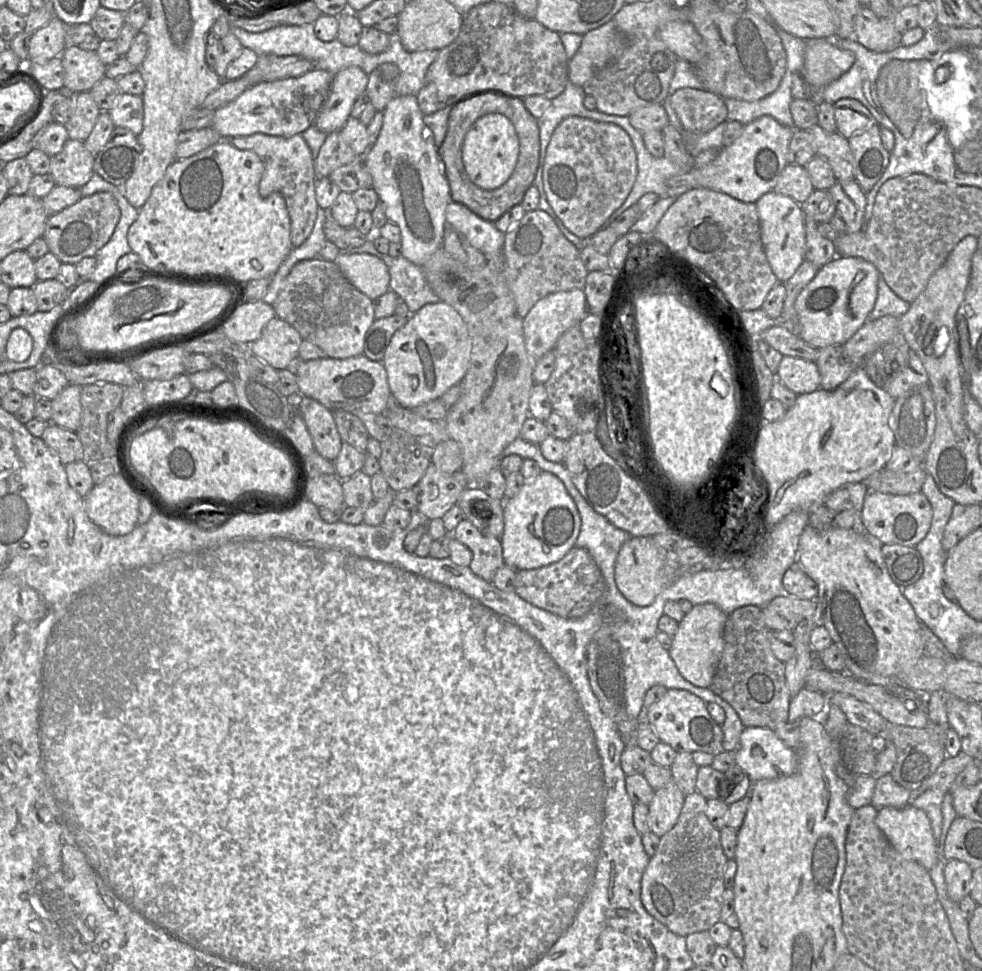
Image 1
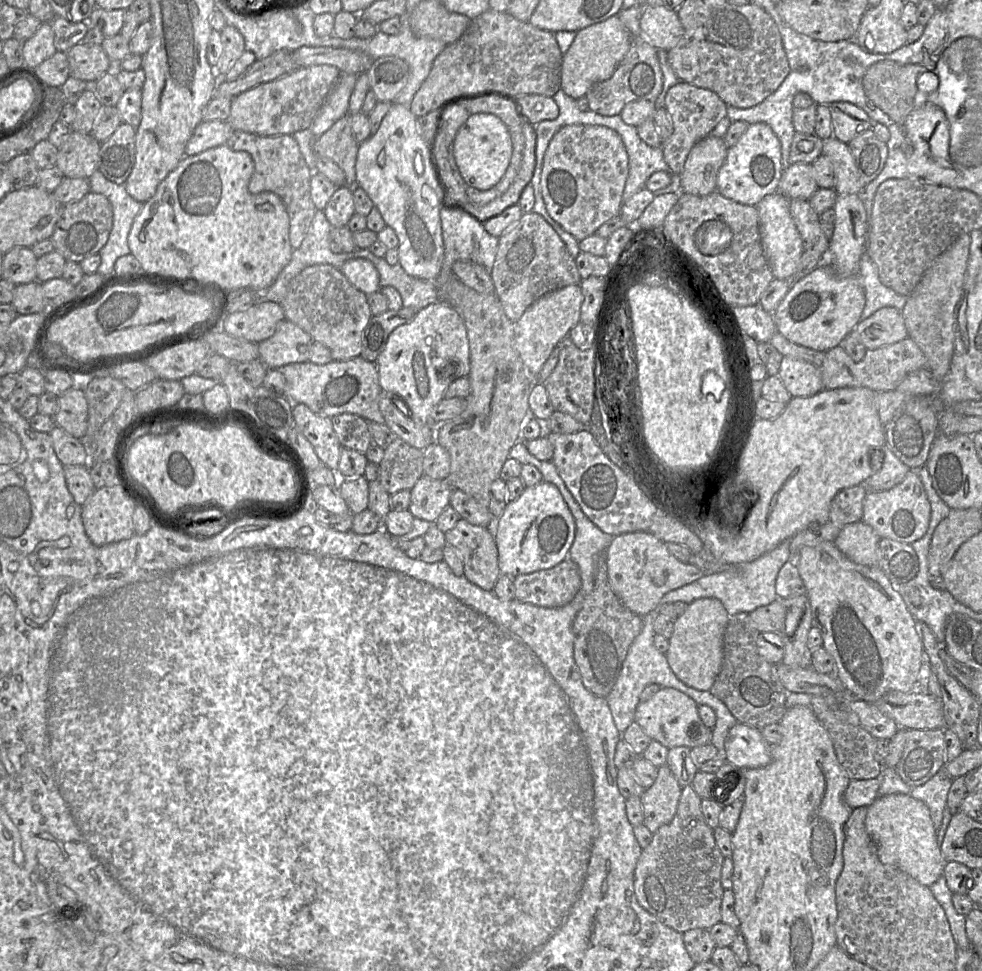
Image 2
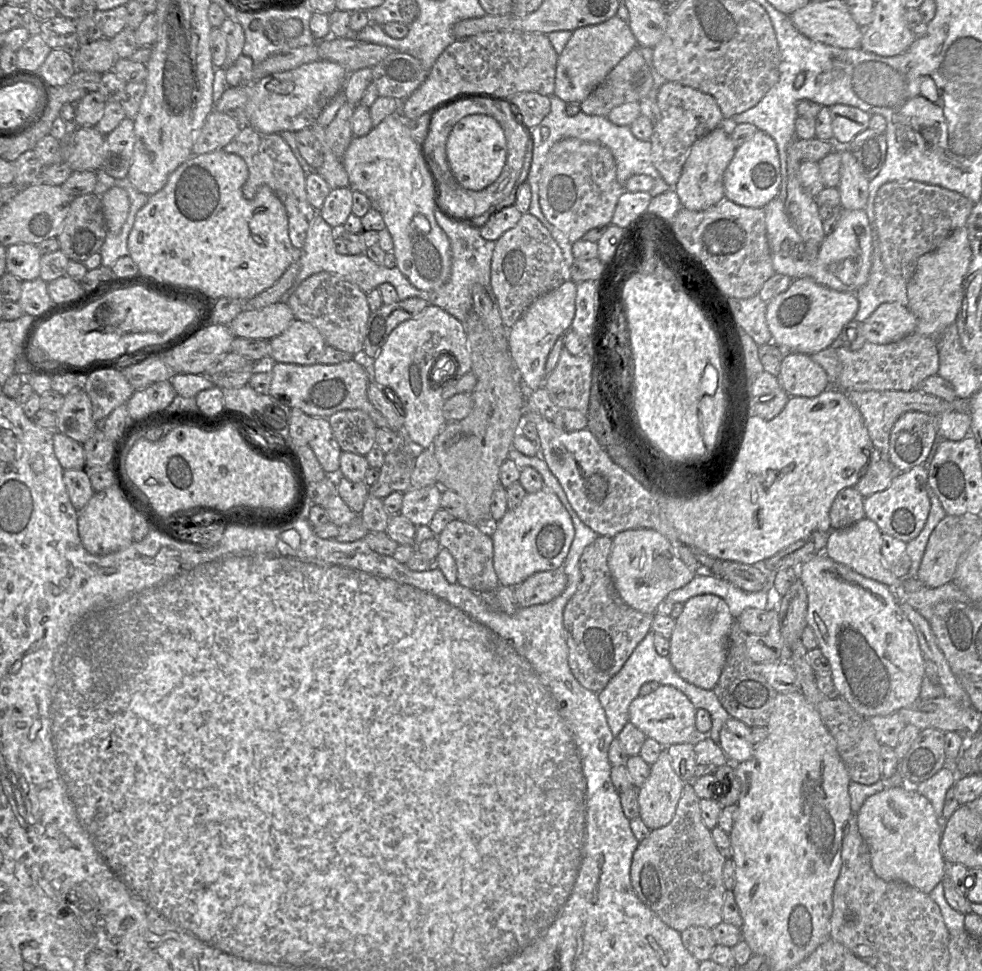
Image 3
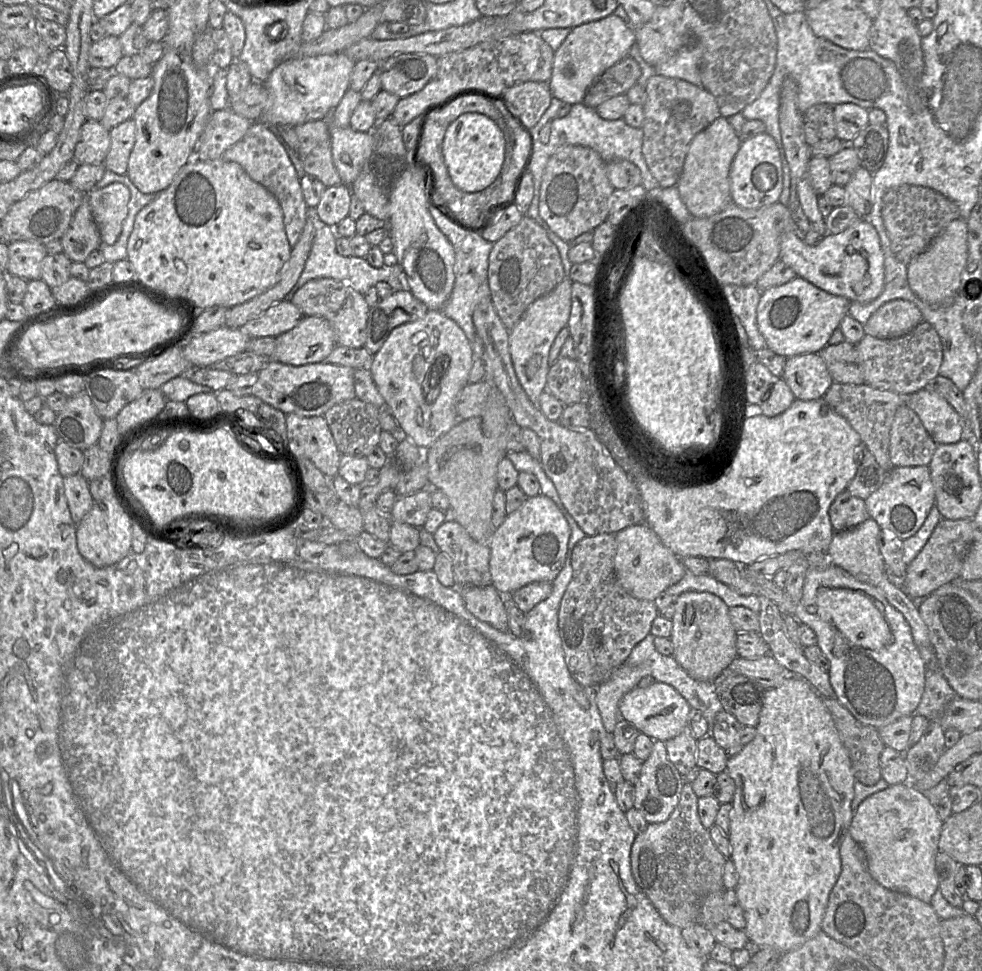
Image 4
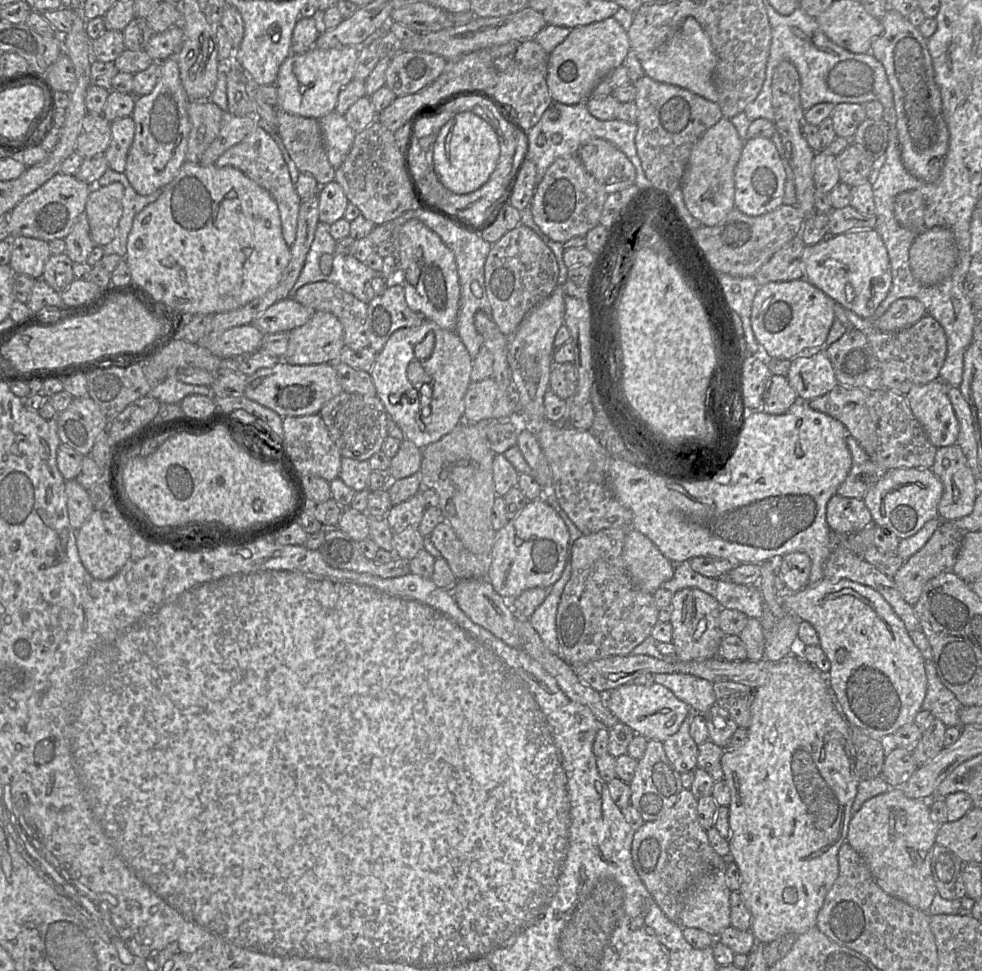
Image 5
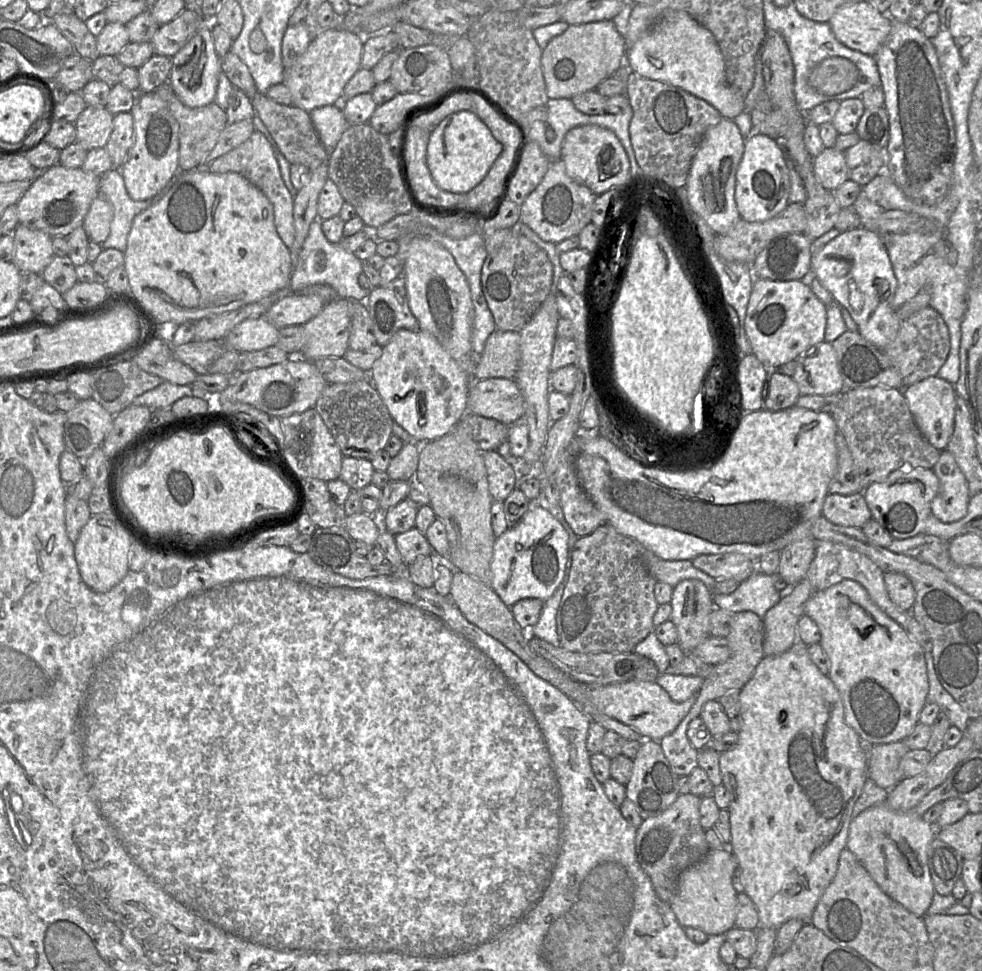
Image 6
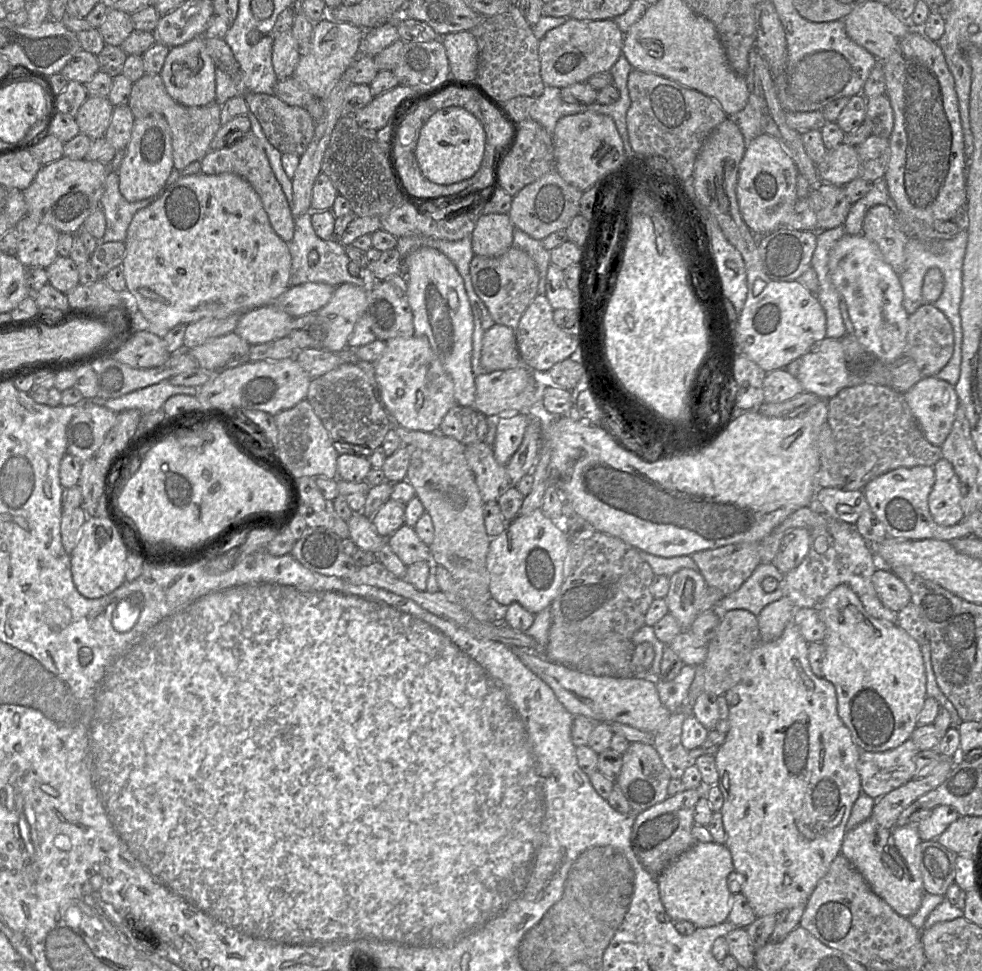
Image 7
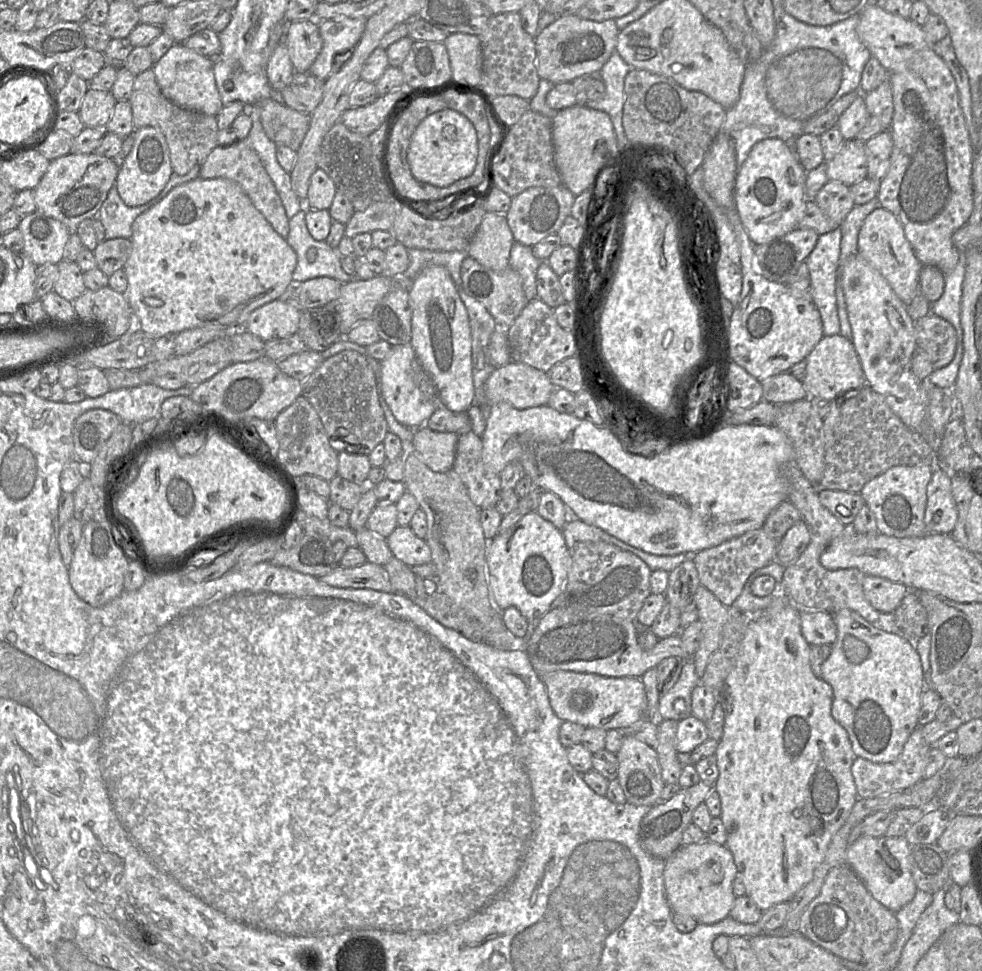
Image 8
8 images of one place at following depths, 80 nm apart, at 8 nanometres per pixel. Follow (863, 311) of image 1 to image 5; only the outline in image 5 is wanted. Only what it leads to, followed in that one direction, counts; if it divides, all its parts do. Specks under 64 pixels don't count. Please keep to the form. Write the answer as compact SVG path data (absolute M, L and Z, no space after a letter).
M806 278L769 282L760 286L752 305L751 325L767 353L777 359L792 359L805 349L821 346L835 319L835 301Z

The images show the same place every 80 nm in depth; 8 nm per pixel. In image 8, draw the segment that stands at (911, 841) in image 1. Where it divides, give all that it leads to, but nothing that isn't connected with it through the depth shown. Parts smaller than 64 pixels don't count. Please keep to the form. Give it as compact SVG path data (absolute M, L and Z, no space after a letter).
M862 835L846 851L846 863L862 880L870 894L896 913L913 900L918 890L910 868L910 844L905 836Z

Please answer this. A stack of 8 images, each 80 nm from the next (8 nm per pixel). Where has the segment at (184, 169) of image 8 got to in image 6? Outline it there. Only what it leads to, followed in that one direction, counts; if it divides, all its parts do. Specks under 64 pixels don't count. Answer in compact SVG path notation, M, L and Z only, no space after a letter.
M168 82L159 86L154 92L167 102L179 125L179 170L190 171L204 167L206 156L214 148L221 132L228 123L225 110L215 102L197 108L188 107L175 95Z

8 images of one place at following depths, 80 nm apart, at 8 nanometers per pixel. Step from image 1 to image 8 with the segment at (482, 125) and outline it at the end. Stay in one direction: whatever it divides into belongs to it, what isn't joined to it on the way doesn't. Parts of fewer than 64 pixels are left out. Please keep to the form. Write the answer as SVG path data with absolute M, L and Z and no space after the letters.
M446 108L424 118L416 127L407 151L412 175L419 181L446 187L470 176L476 166L478 140L476 129L463 114Z

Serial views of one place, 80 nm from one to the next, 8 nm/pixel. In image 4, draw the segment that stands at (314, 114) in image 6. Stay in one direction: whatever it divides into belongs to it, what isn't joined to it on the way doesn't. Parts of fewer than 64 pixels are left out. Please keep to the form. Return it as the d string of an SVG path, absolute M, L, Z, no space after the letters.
M330 124L330 138L333 163L342 183L350 186L375 150L376 133Z

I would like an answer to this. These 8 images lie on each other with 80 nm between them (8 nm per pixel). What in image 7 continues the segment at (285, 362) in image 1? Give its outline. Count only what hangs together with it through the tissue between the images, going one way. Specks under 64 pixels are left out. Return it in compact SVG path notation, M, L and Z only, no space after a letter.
M351 283L335 288L330 301L316 314L325 329L323 349L339 352L348 347L348 339L357 321L367 312L368 289Z

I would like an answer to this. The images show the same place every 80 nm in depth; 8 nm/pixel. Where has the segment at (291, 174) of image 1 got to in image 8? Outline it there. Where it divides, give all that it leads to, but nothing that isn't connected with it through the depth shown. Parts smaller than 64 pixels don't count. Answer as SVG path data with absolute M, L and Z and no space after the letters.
M246 139L228 146L216 146L202 163L200 177L204 179L225 178L237 183L273 229L282 237L287 237L289 218L282 201L259 155L247 143Z

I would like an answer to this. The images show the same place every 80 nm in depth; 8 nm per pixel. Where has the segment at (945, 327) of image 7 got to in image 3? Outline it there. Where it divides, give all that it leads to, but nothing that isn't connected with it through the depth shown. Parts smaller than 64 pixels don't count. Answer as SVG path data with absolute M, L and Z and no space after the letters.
M917 332L888 344L865 342L856 351L850 351L842 345L836 349L836 353L841 362L841 372L832 387L843 391L911 391L915 390L919 383L928 376L937 374L939 368L939 354L935 338Z

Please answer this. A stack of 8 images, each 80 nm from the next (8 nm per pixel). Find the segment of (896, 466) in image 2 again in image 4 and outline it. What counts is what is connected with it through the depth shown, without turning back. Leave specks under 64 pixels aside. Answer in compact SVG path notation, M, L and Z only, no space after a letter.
M864 443L855 448L855 461L858 465L857 472L846 491L852 496L865 500L881 487L888 472L879 466Z

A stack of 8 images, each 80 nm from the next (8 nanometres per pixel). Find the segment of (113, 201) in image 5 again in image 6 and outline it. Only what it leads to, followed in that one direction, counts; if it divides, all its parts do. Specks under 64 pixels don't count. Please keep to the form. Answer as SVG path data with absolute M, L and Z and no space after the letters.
M99 195L92 202L82 225L91 241L102 244L109 236L112 219L112 205Z

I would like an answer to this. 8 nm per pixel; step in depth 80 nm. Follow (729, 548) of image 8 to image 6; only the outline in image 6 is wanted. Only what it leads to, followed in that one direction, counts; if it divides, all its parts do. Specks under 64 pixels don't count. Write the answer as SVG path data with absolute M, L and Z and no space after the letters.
M737 552L703 554L691 561L694 567L715 580L734 579L739 583L749 578L757 569L757 560Z

